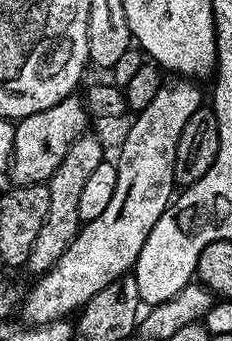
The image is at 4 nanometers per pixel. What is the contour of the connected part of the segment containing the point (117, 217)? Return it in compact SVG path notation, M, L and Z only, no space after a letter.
M186 77L175 79L175 83L167 82L160 93L152 97L152 105L148 105L148 109L133 116L134 124L127 129L122 148L116 156L118 172L112 202L104 208L100 217L82 224L82 230L72 245L68 245L60 261L56 261L53 269L35 282L38 284L31 291L25 292L20 315L27 324L65 320L70 317L66 315L73 316L85 307L89 299L104 289L104 285L133 272L140 249L144 249L144 241L148 241L148 233L152 233L152 225L160 221L175 198L174 166L180 133L184 133L188 117L192 117L192 113L196 113L196 109L204 103L201 89L194 84L197 82Z

